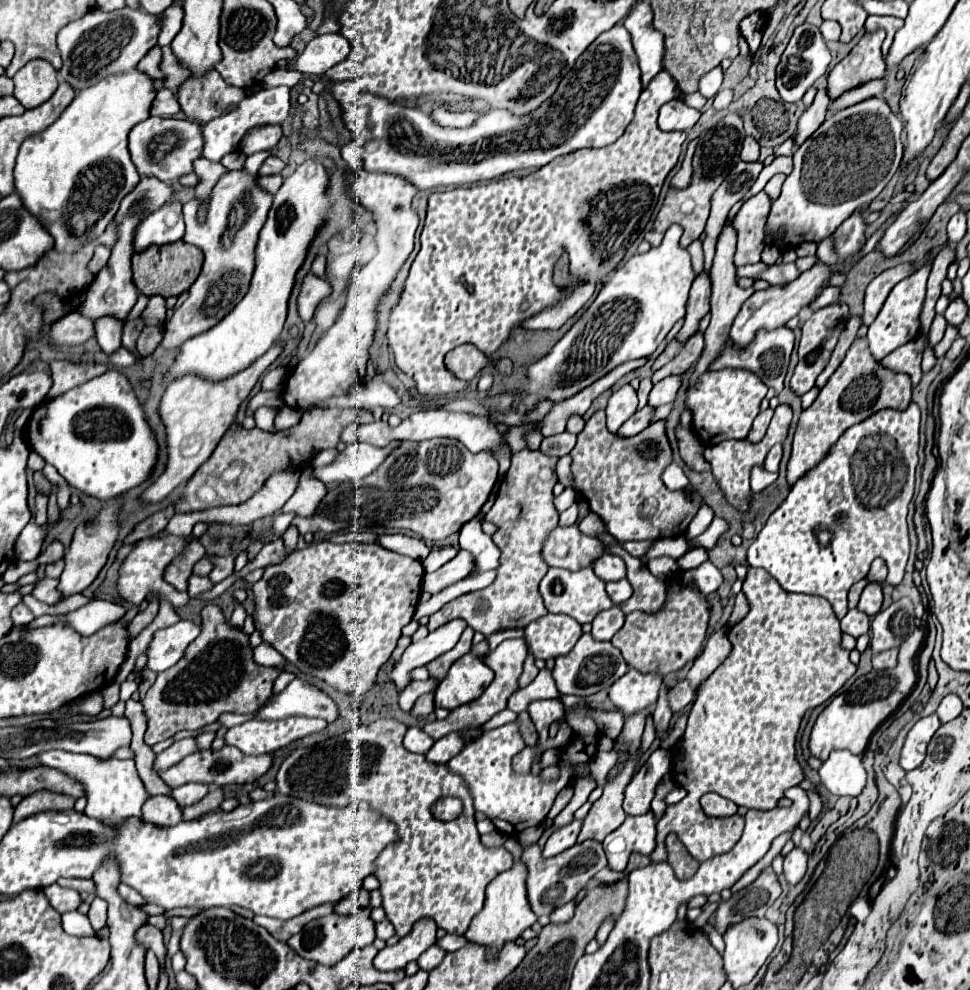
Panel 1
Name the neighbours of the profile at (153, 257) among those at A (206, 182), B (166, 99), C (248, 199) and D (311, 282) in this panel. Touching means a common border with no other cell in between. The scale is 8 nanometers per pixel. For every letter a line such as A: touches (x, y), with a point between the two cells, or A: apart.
A: apart
B: apart
C: touches (202, 262)
D: apart

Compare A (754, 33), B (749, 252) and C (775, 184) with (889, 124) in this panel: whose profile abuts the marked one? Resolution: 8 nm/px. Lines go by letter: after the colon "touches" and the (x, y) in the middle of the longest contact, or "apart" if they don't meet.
A: apart
B: touches (767, 215)
C: touches (780, 190)

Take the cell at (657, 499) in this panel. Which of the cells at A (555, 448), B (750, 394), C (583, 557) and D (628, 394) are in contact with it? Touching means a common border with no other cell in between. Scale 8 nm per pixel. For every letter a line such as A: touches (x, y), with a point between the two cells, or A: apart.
A: touches (575, 444)
B: apart
C: touches (587, 504)
D: touches (606, 424)

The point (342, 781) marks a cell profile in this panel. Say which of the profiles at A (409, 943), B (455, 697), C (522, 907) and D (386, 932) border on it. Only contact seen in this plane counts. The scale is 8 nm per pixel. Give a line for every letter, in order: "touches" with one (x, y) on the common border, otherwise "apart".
A: touches (416, 922)
B: apart
C: touches (484, 895)
D: touches (391, 924)

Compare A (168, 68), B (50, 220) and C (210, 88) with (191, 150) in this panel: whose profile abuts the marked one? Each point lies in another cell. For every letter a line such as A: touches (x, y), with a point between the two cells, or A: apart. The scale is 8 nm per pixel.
A: apart
B: touches (128, 148)
C: touches (195, 122)

